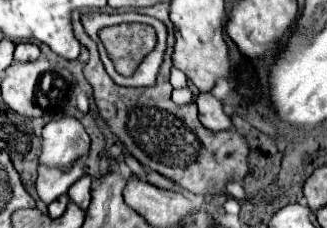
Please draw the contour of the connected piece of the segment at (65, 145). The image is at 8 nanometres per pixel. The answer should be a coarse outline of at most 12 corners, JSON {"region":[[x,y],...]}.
{"region":[[59,115],[43,127],[39,161],[65,167],[89,151],[79,119]]}

